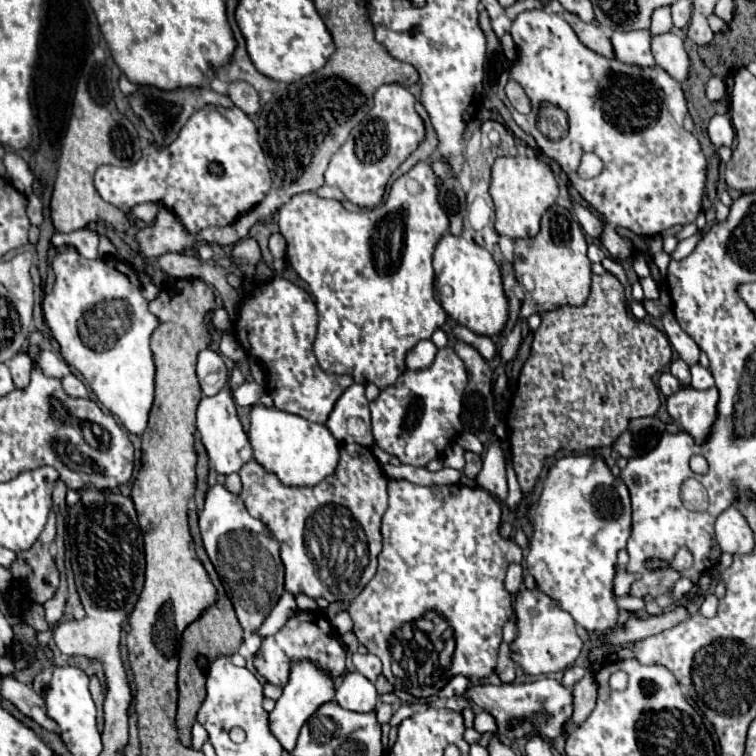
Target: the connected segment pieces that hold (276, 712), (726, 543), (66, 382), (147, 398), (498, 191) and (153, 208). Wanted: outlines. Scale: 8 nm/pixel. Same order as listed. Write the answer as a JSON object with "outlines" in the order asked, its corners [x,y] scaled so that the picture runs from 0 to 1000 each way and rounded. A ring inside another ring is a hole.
{"outlines":[[[[406,872],[385,874],[382,903],[374,909],[374,919],[366,925],[364,938],[356,946],[358,970],[369,978],[374,991],[385,993],[390,988],[398,959],[422,938],[422,933],[440,927],[440,922],[443,922],[443,901],[440,901],[438,890],[422,885],[414,874],[406,874]]],[[[964,671],[946,689],[946,708],[956,726],[956,731],[983,734],[996,731],[999,726],[999,705],[988,694],[985,684],[975,671]]],[[[94,493],[94,496],[83,499],[81,507],[83,507],[83,515],[89,517],[89,522],[94,522],[94,525],[115,525],[115,512],[102,496]]],[[[89,324],[86,332],[75,332],[73,327],[65,329],[62,335],[62,345],[67,348],[70,358],[73,358],[73,377],[70,377],[70,385],[57,396],[57,417],[60,417],[60,425],[67,435],[67,443],[73,446],[73,451],[81,456],[81,470],[83,475],[99,485],[110,499],[112,504],[118,504],[118,512],[123,515],[123,520],[128,522],[128,528],[160,557],[160,562],[171,570],[171,573],[179,573],[179,575],[187,575],[194,565],[194,554],[197,554],[197,544],[200,544],[200,536],[202,536],[202,512],[205,512],[205,480],[202,480],[202,467],[200,467],[200,459],[197,459],[197,448],[200,448],[200,440],[208,435],[210,430],[210,422],[197,411],[194,406],[194,396],[187,390],[187,374],[184,374],[184,366],[181,366],[181,358],[165,348],[165,345],[157,345],[157,343],[112,343],[110,337],[102,335],[102,329],[97,324]]],[[[657,208],[649,226],[649,250],[655,269],[655,303],[660,311],[671,311],[676,316],[697,316],[713,308],[716,284],[734,269],[739,258],[739,247],[734,231],[724,216],[713,208]]],[[[189,269],[189,271],[181,271],[176,282],[179,282],[181,290],[187,290],[187,292],[192,292],[197,298],[197,295],[205,292],[208,279],[210,279],[210,271],[205,271],[205,269]]]]}

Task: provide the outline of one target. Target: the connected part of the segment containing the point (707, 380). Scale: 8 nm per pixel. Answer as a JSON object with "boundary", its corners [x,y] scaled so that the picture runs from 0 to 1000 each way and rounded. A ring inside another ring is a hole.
{"boundary":[[[925,480],[914,485],[914,499],[917,499],[914,512],[919,512],[919,515],[938,515],[938,512],[946,509],[943,496],[935,488],[930,488]]]}

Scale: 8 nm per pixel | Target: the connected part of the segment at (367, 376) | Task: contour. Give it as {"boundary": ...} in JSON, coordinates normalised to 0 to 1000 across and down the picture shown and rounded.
{"boundary":[[[570,210],[554,213],[541,229],[530,231],[517,245],[515,255],[509,258],[509,266],[496,276],[462,282],[448,266],[427,263],[419,255],[393,255],[369,276],[369,306],[380,319],[380,343],[382,343],[385,353],[409,377],[411,388],[417,390],[417,403],[419,403],[419,414],[422,414],[422,435],[419,435],[419,448],[417,448],[414,464],[417,464],[417,472],[419,472],[425,488],[433,491],[433,493],[448,493],[448,496],[459,493],[459,496],[464,496],[470,501],[470,507],[478,507],[478,509],[496,507],[501,515],[509,515],[512,509],[522,507],[525,499],[536,491],[536,470],[538,470],[538,464],[544,459],[549,459],[552,451],[570,446],[573,438],[581,435],[591,425],[591,414],[586,411],[586,406],[575,396],[575,385],[573,385],[575,382],[573,380],[575,361],[573,361],[570,345],[573,345],[575,324],[594,306],[594,287],[586,279],[586,274],[581,271],[581,234],[575,234],[575,229],[570,224]]]}

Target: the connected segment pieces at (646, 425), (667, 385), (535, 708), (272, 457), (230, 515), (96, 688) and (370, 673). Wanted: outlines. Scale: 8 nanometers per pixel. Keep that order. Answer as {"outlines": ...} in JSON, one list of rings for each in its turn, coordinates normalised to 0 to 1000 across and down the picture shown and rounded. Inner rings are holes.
{"outlines":[[[[869,552],[837,554],[832,560],[832,567],[816,581],[811,594],[827,607],[853,602],[861,594],[866,594],[877,570],[880,570],[880,562]]],[[[877,493],[874,501],[872,501],[872,515],[874,515],[874,520],[880,525],[885,525],[885,522],[896,520],[901,515],[901,509],[898,509],[898,504],[888,493]]],[[[716,898],[708,903],[663,903],[663,906],[649,906],[649,903],[626,903],[618,909],[618,922],[636,935],[639,940],[649,943],[657,954],[657,972],[671,980],[681,980],[689,975],[700,975],[708,967],[716,970],[724,978],[734,978],[737,972],[745,970],[747,956],[755,951],[758,940],[758,919],[755,911],[745,909],[734,898]]],[[[335,536],[329,583],[335,589],[337,610],[353,623],[361,623],[377,642],[419,642],[438,628],[448,612],[448,586],[430,562],[411,560],[396,549],[369,544],[366,538]]],[[[290,639],[274,649],[271,673],[263,679],[263,697],[271,729],[290,758],[319,829],[329,837],[340,835],[377,782],[369,716],[358,708],[351,692],[327,679],[316,655],[300,649],[298,642]]],[[[120,896],[120,919],[123,919],[126,935],[128,935],[128,964],[134,967],[136,964],[136,925],[139,925],[139,917],[136,917],[136,909],[134,909],[128,896]]],[[[470,864],[467,866],[467,877],[470,877],[470,882],[472,882],[472,888],[478,890],[478,893],[483,893],[488,901],[499,901],[499,896],[504,893],[504,874],[501,874],[501,869],[496,869],[496,866],[491,866],[491,864],[485,864],[485,866],[480,866],[480,864]]]]}

